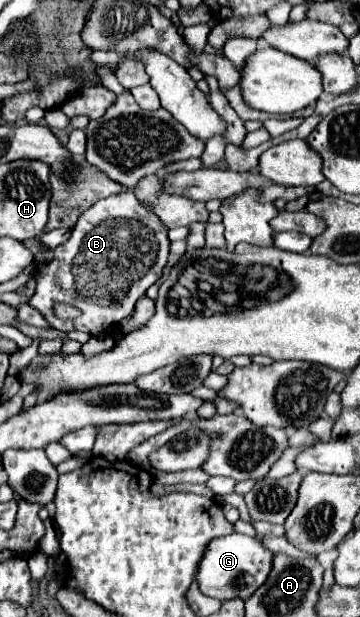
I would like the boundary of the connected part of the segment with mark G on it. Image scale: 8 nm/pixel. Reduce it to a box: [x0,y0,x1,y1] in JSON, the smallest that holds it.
[197,533,273,601]

